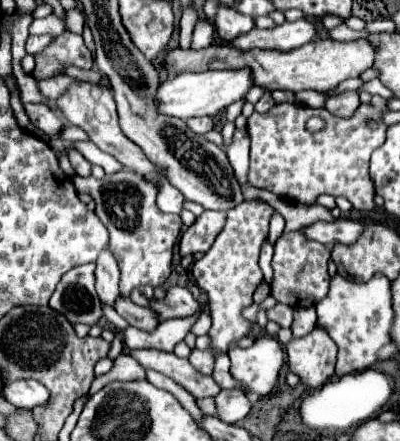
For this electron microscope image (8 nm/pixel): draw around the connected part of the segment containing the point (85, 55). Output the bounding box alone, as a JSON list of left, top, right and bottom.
[32,32,94,78]

